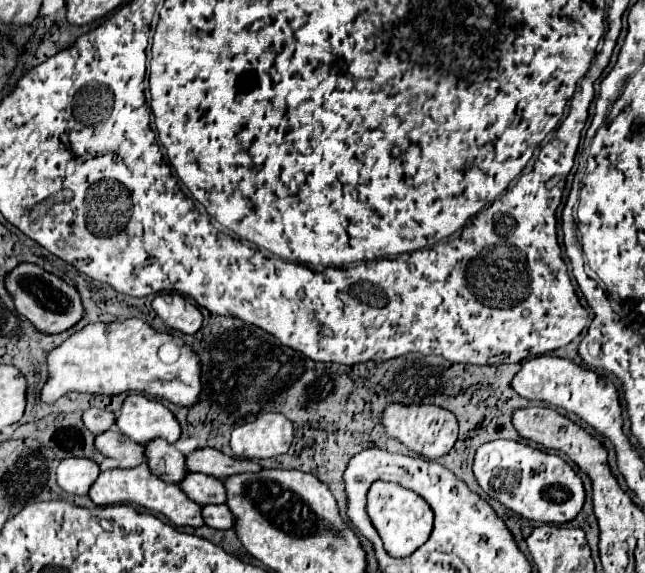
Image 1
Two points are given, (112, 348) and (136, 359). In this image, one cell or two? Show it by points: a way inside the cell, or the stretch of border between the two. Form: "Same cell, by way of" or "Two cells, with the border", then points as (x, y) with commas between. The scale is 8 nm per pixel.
Same cell, by way of (123, 360)

